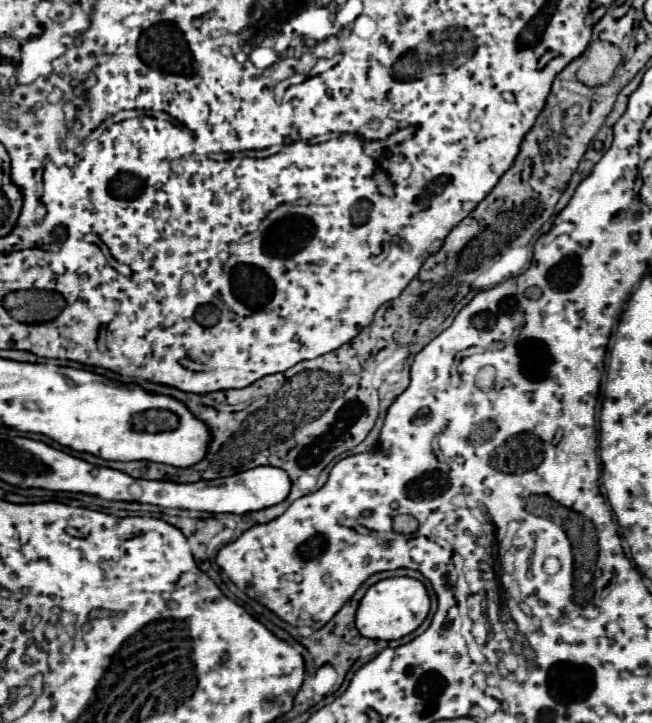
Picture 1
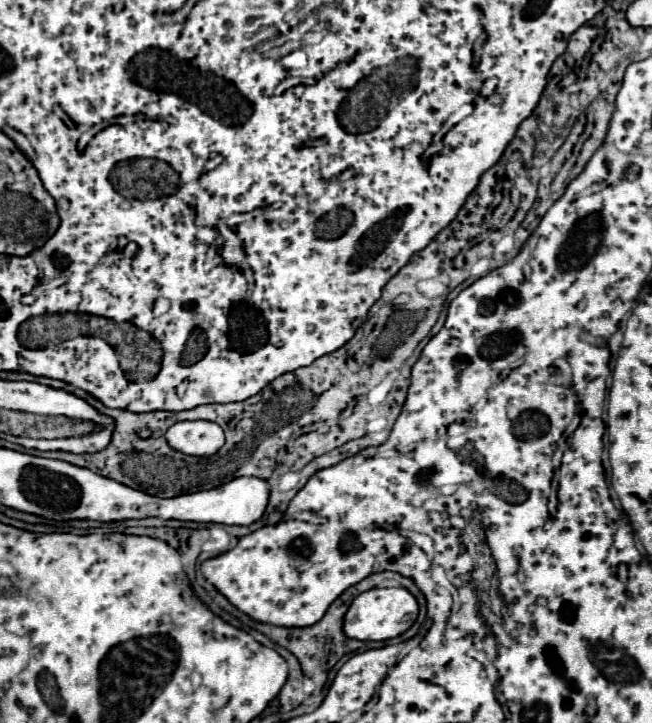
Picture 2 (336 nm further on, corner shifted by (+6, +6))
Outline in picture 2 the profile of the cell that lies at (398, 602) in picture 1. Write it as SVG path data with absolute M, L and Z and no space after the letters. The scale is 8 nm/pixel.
M375 587L355 597L345 615L343 631L347 637L359 641L385 641L405 633L415 623L417 613L419 613L417 599L405 587L389 587L389 589Z

